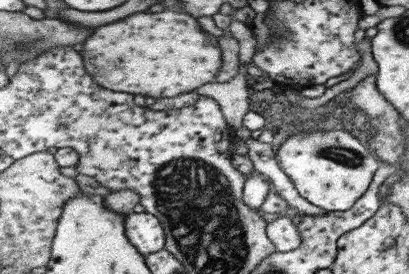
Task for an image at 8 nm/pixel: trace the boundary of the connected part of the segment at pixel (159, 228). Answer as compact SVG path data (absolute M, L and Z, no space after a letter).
M145 210L129 213L125 220L127 237L145 256L160 253L167 245L167 233L163 222Z

